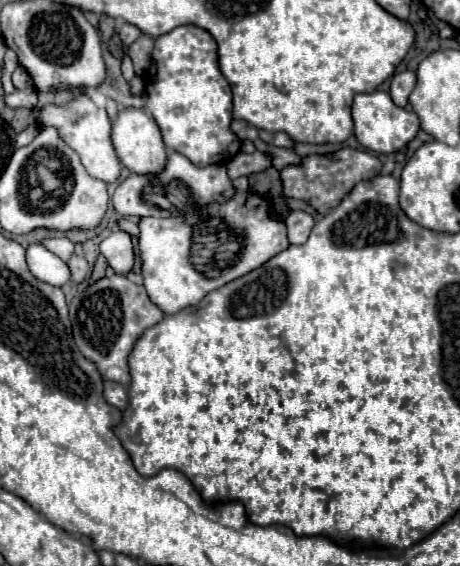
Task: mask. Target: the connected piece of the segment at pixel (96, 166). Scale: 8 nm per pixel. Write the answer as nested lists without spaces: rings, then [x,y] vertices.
[[[78,95],[78,97],[72,97],[68,103],[64,105],[56,105],[56,103],[50,103],[46,107],[40,109],[40,115],[38,115],[38,125],[46,127],[56,127],[60,137],[66,141],[66,145],[70,145],[70,149],[74,149],[82,161],[82,165],[86,167],[88,175],[96,177],[96,179],[102,179],[106,183],[112,183],[120,177],[120,161],[116,157],[116,151],[114,151],[114,145],[110,141],[110,129],[112,129],[112,123],[108,119],[108,113],[100,107],[96,107],[92,103],[92,99],[88,95]]]

